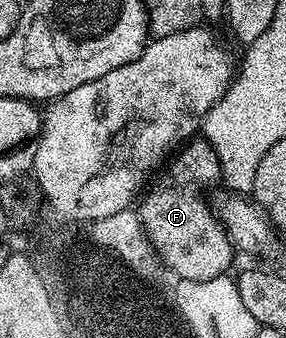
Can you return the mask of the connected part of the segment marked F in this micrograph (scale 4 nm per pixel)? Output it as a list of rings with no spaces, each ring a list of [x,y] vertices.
[[[199,136],[188,141],[170,162],[163,183],[152,185],[146,191],[147,199],[138,203],[137,213],[143,227],[159,253],[160,263],[166,269],[168,266],[176,279],[200,282],[222,278],[230,271],[227,269],[231,266],[231,257],[236,257],[237,251],[231,245],[231,238],[223,229],[218,213],[203,199],[203,189],[218,183],[223,176],[217,152],[213,152],[206,138]]]

